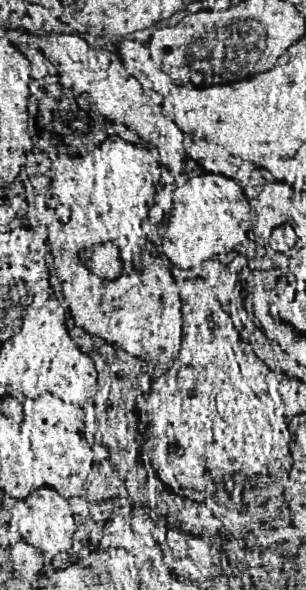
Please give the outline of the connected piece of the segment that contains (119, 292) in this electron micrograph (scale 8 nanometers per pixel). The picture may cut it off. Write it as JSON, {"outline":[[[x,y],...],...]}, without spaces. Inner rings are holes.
{"outline":[[[110,136],[102,144],[90,148],[80,156],[60,154],[54,158],[50,166],[50,184],[44,208],[44,224],[46,224],[44,228],[50,242],[50,252],[54,256],[54,276],[60,284],[62,296],[70,308],[76,326],[86,334],[102,338],[106,344],[122,348],[130,356],[146,360],[152,370],[150,378],[162,376],[174,364],[178,356],[178,344],[182,338],[182,312],[180,312],[178,286],[172,282],[168,270],[162,270],[162,264],[156,264],[156,254],[150,254],[152,250],[148,250],[150,244],[146,240],[148,208],[154,204],[154,190],[156,190],[154,184],[159,183],[160,174],[160,157],[157,151],[124,142],[118,136]],[[58,204],[68,206],[72,212],[66,224],[58,222],[54,216],[54,208]],[[96,240],[100,240],[100,244],[112,240],[112,246],[118,250],[122,260],[120,276],[110,282],[102,282],[94,274],[88,274],[88,268],[82,266],[78,260],[78,252],[84,246],[96,246]]]}

